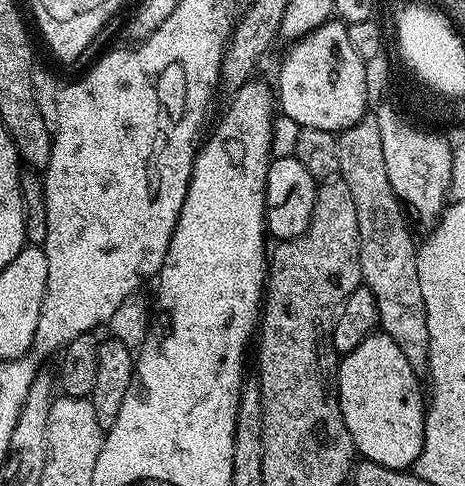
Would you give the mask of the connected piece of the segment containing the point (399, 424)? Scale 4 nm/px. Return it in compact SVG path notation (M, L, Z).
M373 332L358 348L339 359L336 380L346 428L359 457L391 470L415 467L424 447L425 395L420 395L417 371L402 356L402 348L383 332Z

